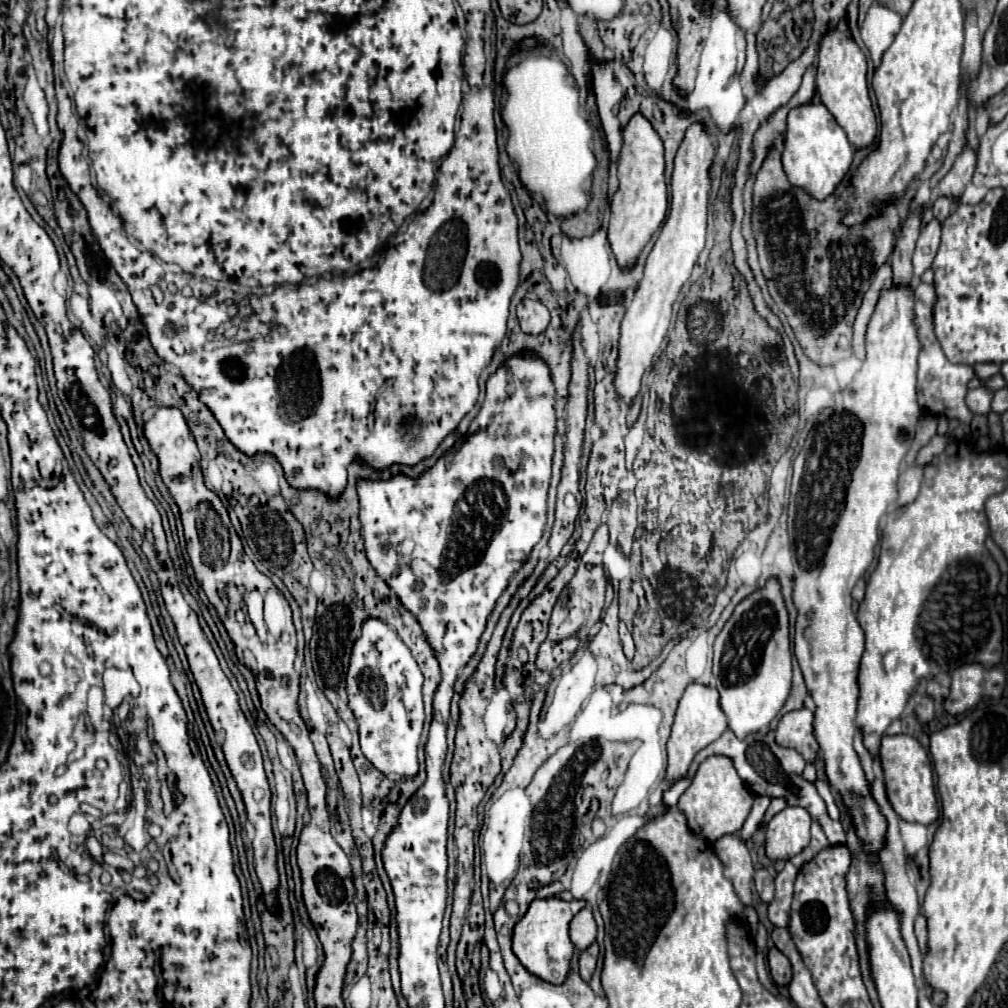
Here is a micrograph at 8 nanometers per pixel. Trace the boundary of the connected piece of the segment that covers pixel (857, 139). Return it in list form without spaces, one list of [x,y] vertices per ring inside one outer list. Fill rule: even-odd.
[[[831,29],[821,37],[817,91],[825,107],[835,117],[835,121],[845,129],[851,145],[867,147],[875,141],[877,119],[875,119],[871,99],[869,99],[869,89],[867,89],[867,59],[859,49],[859,45],[839,29]]]

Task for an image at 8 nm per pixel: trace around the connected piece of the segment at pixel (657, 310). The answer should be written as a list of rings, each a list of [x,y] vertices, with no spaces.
[[[693,123],[675,157],[675,169],[671,175],[671,209],[665,219],[661,233],[647,257],[645,275],[631,299],[629,309],[621,321],[617,371],[613,377],[617,399],[631,407],[639,389],[641,377],[651,367],[655,353],[659,351],[671,323],[673,303],[677,301],[681,287],[691,277],[691,269],[705,247],[705,227],[707,227],[707,195],[709,195],[709,167],[715,155],[713,137],[705,131],[703,123]]]

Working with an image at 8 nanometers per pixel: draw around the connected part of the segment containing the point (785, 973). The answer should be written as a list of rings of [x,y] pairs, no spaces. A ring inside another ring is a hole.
[[[775,947],[769,949],[767,963],[769,963],[769,971],[771,971],[773,981],[779,987],[789,985],[789,981],[791,981],[791,963],[789,963],[789,959],[779,949],[775,949]]]

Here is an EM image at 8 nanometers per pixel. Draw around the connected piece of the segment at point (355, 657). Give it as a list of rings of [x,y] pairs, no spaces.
[[[369,617],[367,621],[363,621],[361,635],[357,637],[353,645],[351,659],[349,659],[347,693],[349,693],[349,707],[359,725],[361,751],[381,773],[395,773],[399,777],[415,777],[415,773],[419,771],[417,745],[419,745],[423,719],[425,719],[421,687],[423,687],[423,673],[419,671],[419,665],[413,659],[407,645],[399,639],[397,631],[385,621],[379,621],[377,617]]]

